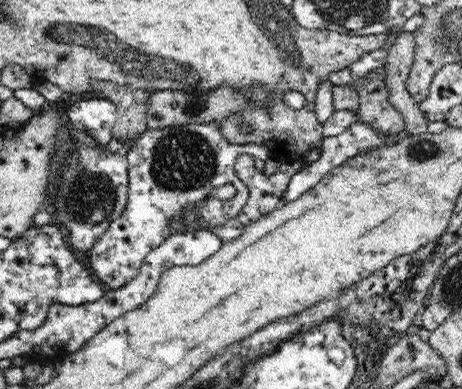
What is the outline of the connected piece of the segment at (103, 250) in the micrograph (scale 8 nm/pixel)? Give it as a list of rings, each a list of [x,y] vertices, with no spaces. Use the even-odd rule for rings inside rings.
[[[204,122],[201,124],[189,123],[187,125],[167,126],[163,129],[146,129],[132,149],[128,151],[128,195],[125,211],[111,223],[109,231],[105,231],[99,241],[93,243],[91,249],[85,255],[85,263],[91,269],[92,275],[101,282],[106,290],[117,290],[123,288],[139,272],[140,266],[150,251],[157,249],[163,241],[174,236],[172,233],[172,219],[179,218],[184,213],[187,205],[197,205],[199,209],[199,227],[207,230],[222,227],[229,219],[239,215],[248,203],[248,197],[253,190],[239,180],[235,173],[235,163],[240,156],[252,155],[254,164],[259,172],[264,171],[265,161],[270,157],[267,146],[259,144],[231,144],[223,134],[217,122]],[[232,184],[235,186],[235,197],[229,201],[220,201],[208,194],[219,187]]]

